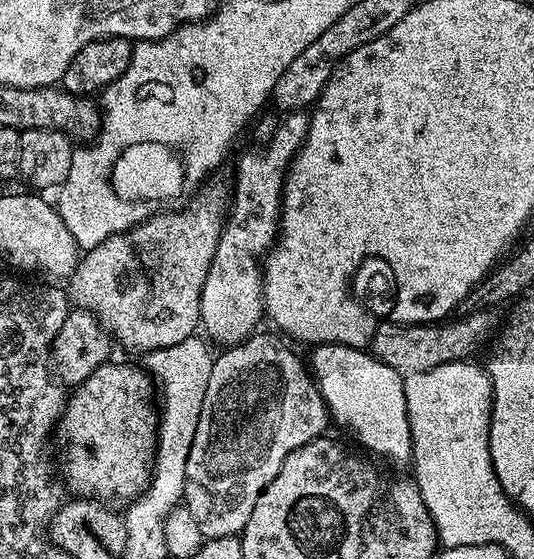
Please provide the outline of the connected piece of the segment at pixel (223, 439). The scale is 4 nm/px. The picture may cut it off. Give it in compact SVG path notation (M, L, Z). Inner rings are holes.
M257 332L252 337L240 342L236 346L229 346L221 349L213 357L212 367L210 368L210 384L206 384L206 400L202 400L202 416L198 416L198 432L194 432L194 444L190 444L190 456L186 456L186 484L184 485L183 505L187 506L190 516L194 516L198 528L202 532L205 540L214 538L234 538L243 534L246 528L246 520L250 520L250 512L254 512L254 504L258 504L258 496L278 476L278 468L302 444L311 442L314 438L319 438L325 433L324 430L330 426L330 415L328 408L324 404L324 398L316 388L316 383L306 373L306 366L300 363L300 358L292 350L287 350L276 338L271 338L268 334ZM260 402L264 402L264 414L259 414L256 409Z

